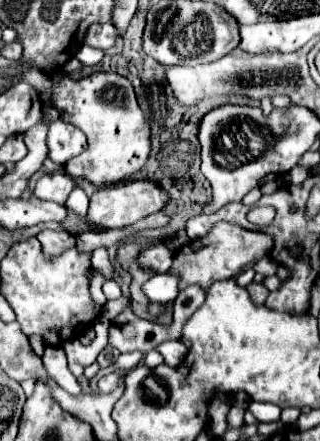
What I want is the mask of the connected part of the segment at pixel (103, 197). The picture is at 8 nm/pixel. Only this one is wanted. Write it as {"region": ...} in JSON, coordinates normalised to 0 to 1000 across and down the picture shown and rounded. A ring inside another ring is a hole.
{"region":[[[409,410],[397,420],[372,420],[372,424],[328,424],[328,429],[309,429],[291,447],[284,447],[284,460],[278,460],[278,497],[284,506],[309,510],[309,515],[397,515],[397,510],[416,510],[422,501],[472,488],[472,483],[491,483],[497,474],[509,474],[509,465],[522,460],[522,438],[472,415],[472,410]]]}

